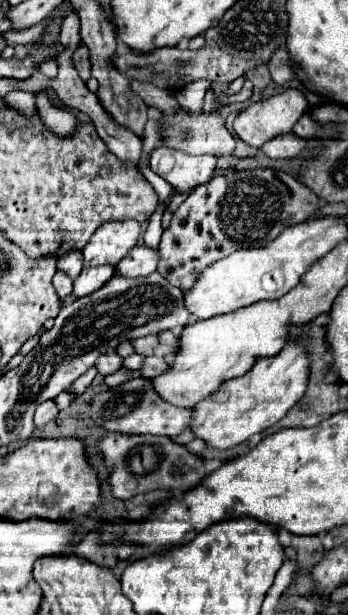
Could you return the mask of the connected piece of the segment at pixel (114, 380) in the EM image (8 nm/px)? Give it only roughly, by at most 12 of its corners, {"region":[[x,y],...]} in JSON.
{"region":[[130,369],[106,375],[109,388],[118,387],[132,377]]}

